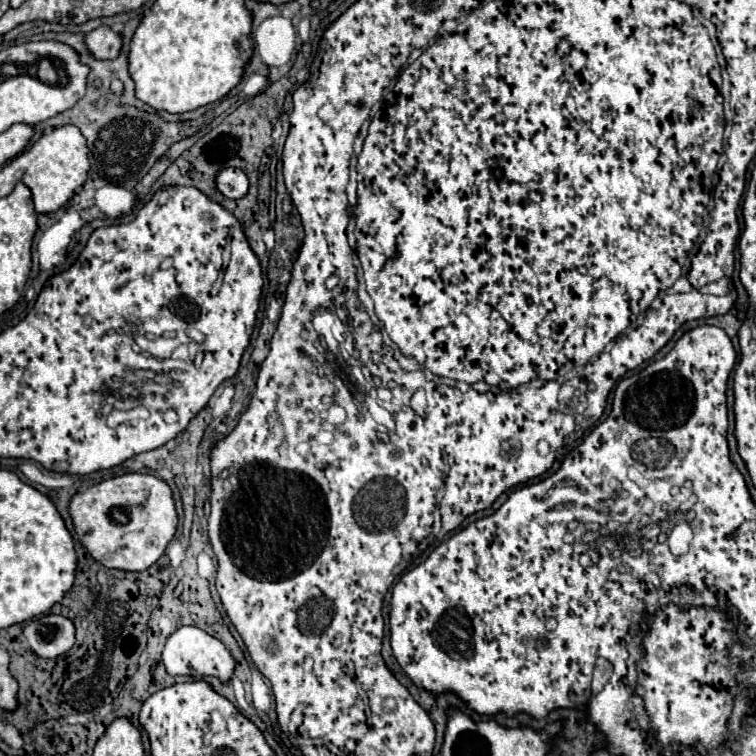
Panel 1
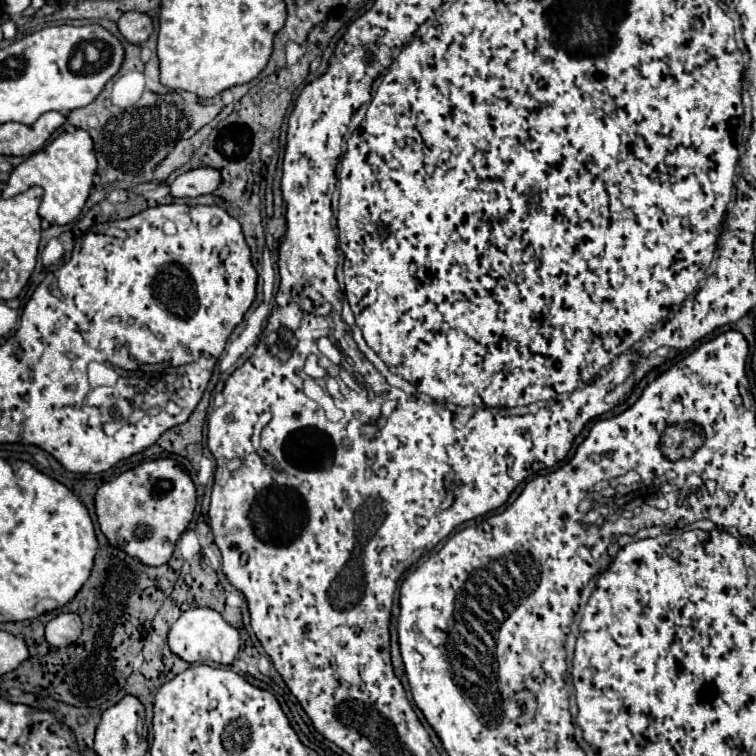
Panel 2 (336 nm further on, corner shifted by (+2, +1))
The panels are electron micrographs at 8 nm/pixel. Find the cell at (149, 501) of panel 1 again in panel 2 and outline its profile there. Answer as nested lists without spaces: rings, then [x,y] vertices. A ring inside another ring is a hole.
[[[159,458],[105,482],[95,494],[95,512],[109,544],[145,566],[161,566],[171,558],[177,538],[191,522],[195,502],[197,494],[189,474],[173,458]]]

